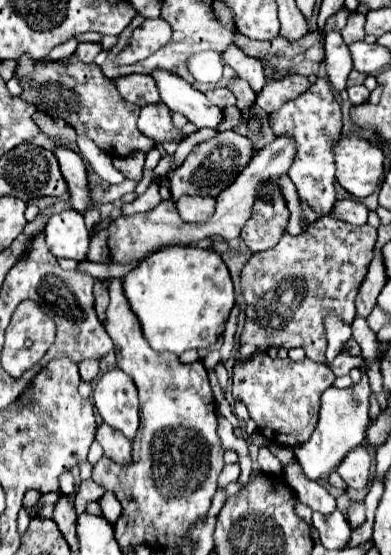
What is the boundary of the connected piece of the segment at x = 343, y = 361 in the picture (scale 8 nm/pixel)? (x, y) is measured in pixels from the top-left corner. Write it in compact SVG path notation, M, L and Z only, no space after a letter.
M341 353L341 355L337 355L337 359L333 359L333 363L329 365L329 369L337 377L341 377L341 375L349 375L349 371L353 367L359 367L359 363L361 363L361 357L351 357L347 353Z

